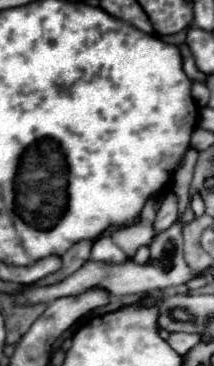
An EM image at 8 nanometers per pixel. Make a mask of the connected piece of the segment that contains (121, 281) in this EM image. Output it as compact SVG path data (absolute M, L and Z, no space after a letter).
M180 220L174 222L168 230L156 234L152 246L150 246L150 264L136 264L132 260L126 260L124 264L108 264L108 262L86 262L80 270L76 270L72 276L64 278L60 284L54 286L44 286L44 288L30 288L22 292L24 304L38 304L38 302L52 302L56 298L62 296L74 296L80 294L88 288L94 286L102 286L106 290L110 290L112 294L150 294L156 290L168 290L172 286L180 286L186 284L190 278L198 276L196 272L192 272L184 260L182 254L182 224Z

